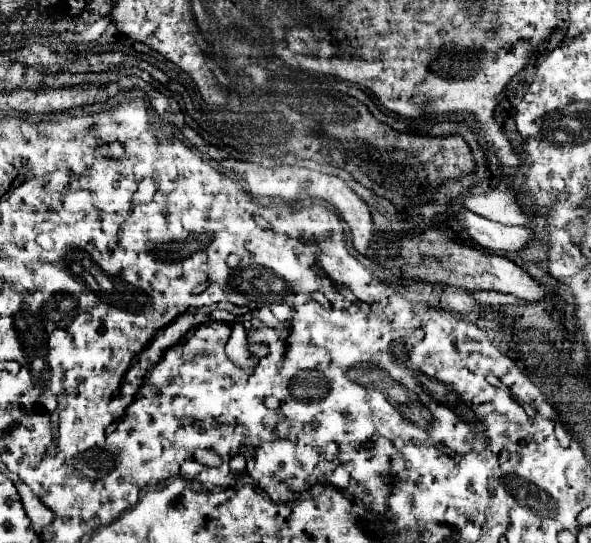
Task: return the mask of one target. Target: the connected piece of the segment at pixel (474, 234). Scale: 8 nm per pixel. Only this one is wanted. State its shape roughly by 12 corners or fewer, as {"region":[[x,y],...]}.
{"region":[[467,209],[459,213],[475,243],[521,251],[535,239],[529,227],[507,227]]}

